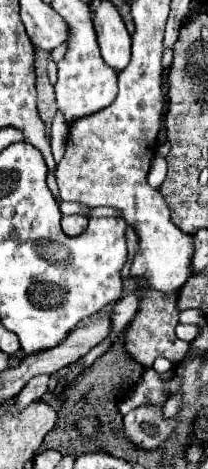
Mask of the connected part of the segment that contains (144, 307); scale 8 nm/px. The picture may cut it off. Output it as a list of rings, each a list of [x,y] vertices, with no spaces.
[[[137,281],[135,293],[139,295],[139,309],[137,309],[135,319],[131,321],[131,325],[125,331],[125,337],[123,337],[125,351],[129,353],[129,357],[133,357],[143,367],[151,367],[153,361],[161,355],[173,363],[179,363],[183,359],[183,355],[187,355],[191,345],[177,339],[177,335],[175,335],[175,327],[179,323],[179,309],[177,309],[175,291],[173,293],[161,293],[161,291],[153,289],[151,285]]]

